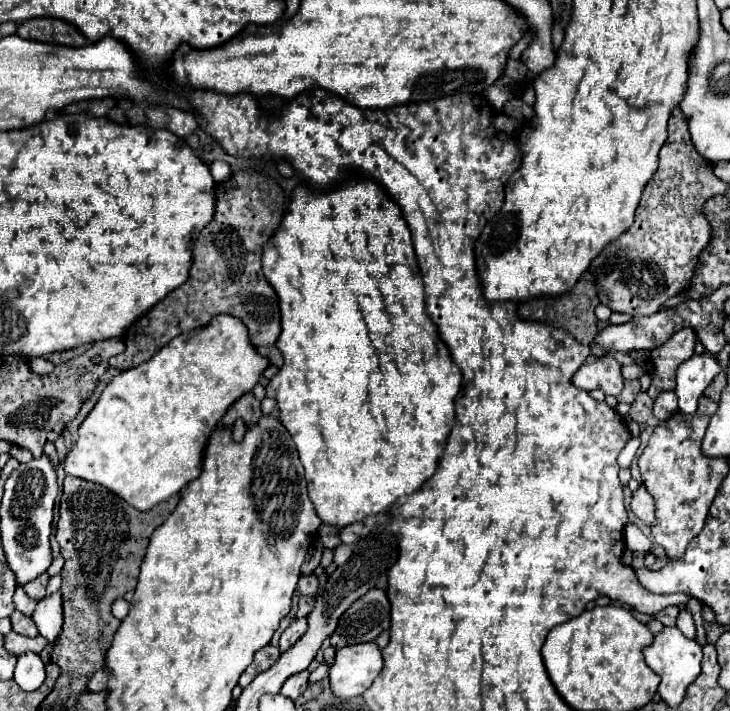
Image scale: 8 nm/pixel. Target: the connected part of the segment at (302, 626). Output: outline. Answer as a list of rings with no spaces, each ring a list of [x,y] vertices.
[[[296,617],[280,637],[280,651],[290,649],[306,633],[306,617]]]

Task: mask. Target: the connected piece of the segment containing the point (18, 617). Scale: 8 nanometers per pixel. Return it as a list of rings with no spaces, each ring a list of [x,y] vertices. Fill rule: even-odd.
[[[14,611],[10,615],[10,619],[12,619],[12,631],[16,631],[20,635],[28,635],[28,637],[36,637],[38,635],[38,629],[36,629],[32,617],[28,617],[28,615],[20,613],[20,611]]]

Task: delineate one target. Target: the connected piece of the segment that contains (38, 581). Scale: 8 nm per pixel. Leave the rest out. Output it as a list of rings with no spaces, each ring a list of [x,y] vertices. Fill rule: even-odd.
[[[42,573],[40,577],[36,577],[34,581],[30,581],[30,583],[26,583],[24,585],[24,591],[30,595],[30,597],[34,597],[34,599],[42,599],[44,597],[44,593],[46,593],[46,583],[48,583],[48,573]]]

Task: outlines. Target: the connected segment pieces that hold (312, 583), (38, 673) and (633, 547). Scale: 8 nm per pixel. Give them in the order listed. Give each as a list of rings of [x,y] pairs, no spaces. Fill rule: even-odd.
[[[314,573],[300,577],[298,593],[300,593],[300,595],[306,595],[306,597],[314,597],[314,595],[318,593],[318,579],[316,579]]]
[[[26,651],[18,655],[16,671],[14,671],[14,681],[20,685],[24,691],[34,691],[44,683],[44,663],[40,655]]]
[[[632,523],[626,525],[626,535],[624,535],[624,539],[626,539],[626,547],[628,547],[630,551],[648,553],[650,547],[652,547],[650,539],[638,529],[638,525],[632,525]]]

